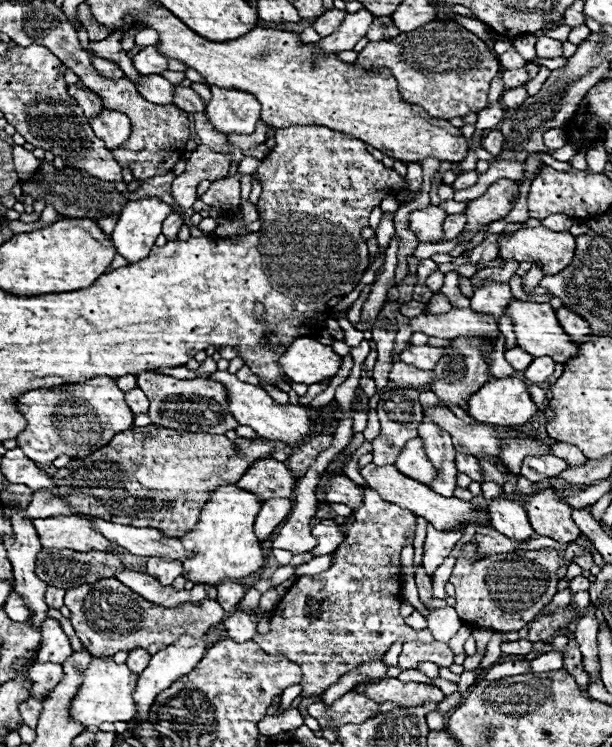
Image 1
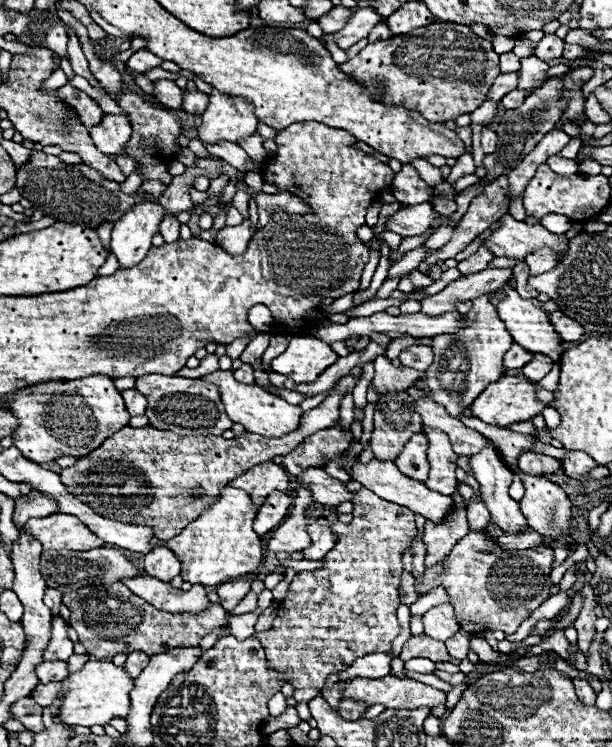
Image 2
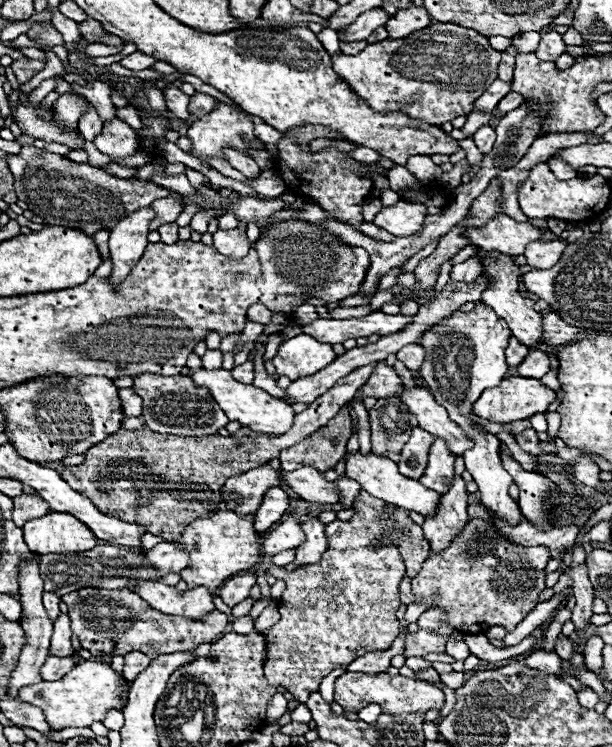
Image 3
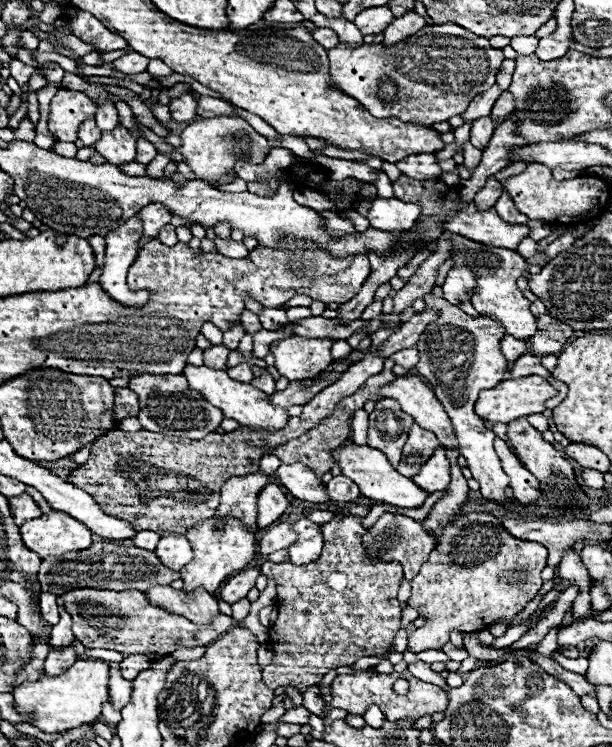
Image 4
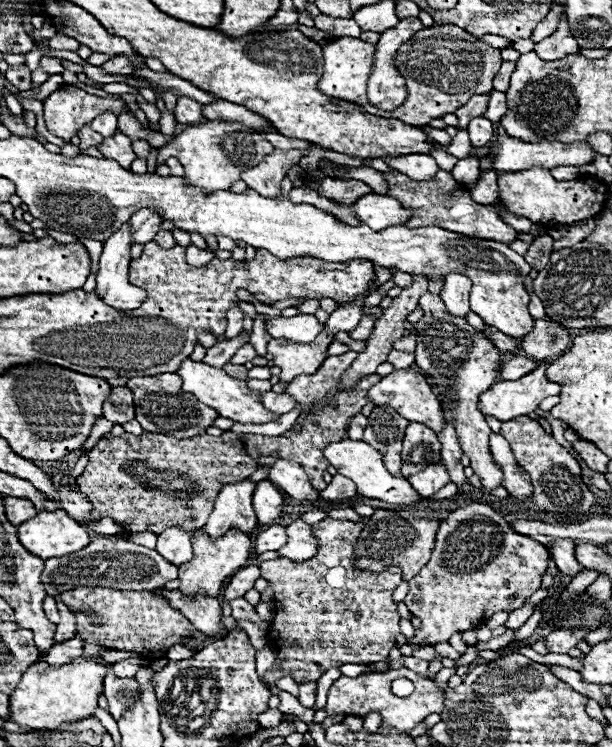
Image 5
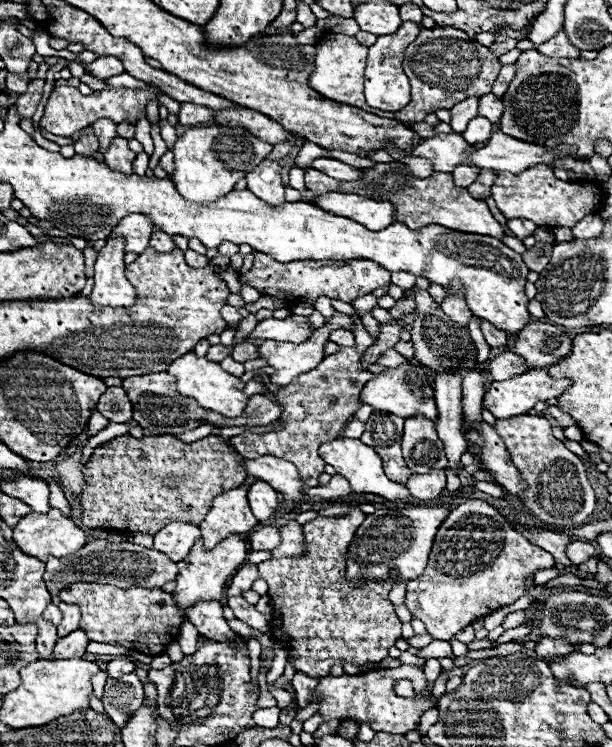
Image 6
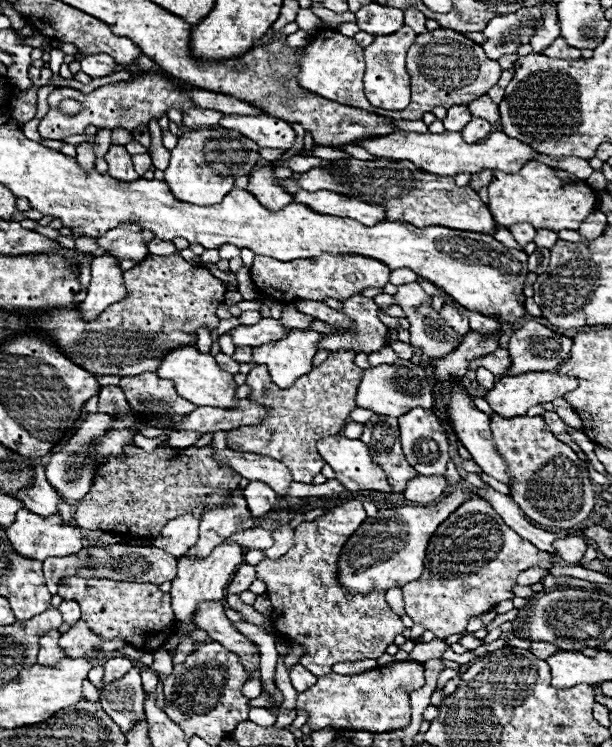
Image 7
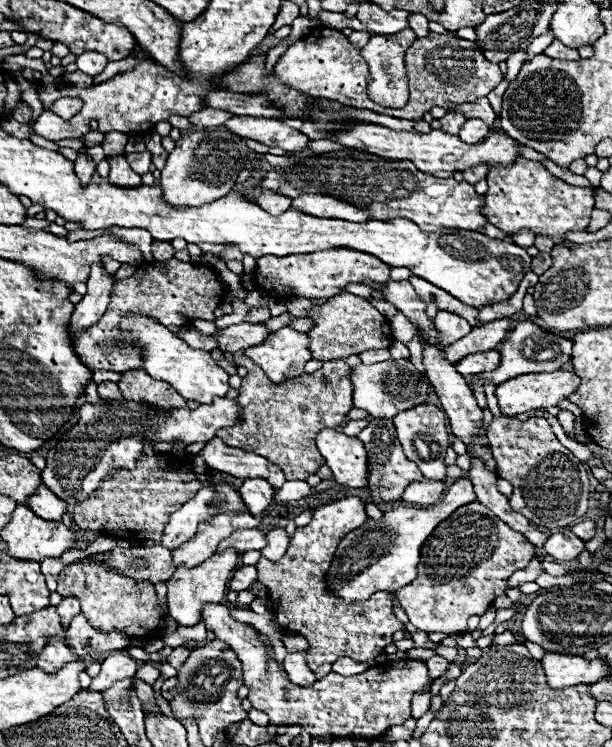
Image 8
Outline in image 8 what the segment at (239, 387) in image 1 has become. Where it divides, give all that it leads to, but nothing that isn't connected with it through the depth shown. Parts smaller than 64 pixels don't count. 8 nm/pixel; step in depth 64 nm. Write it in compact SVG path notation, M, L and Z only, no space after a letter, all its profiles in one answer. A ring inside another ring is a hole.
M126 314L122 316L118 328L122 334L132 336L132 342L128 342L128 346L140 352L142 368L148 372L148 376L172 384L172 388L176 388L186 400L192 398L198 400L200 404L212 404L214 398L224 398L226 392L230 390L228 386L230 376L220 366L216 366L216 362L210 358L210 352L190 348L184 340L180 340L160 322L140 314Z

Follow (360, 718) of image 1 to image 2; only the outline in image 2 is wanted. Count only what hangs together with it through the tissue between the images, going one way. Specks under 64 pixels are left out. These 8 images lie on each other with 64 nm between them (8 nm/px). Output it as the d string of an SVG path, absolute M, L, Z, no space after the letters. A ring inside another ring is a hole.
M342 700L340 702L340 708L338 708L338 714L344 718L344 720L360 720L360 714L366 710L368 706L364 702L354 702L354 700Z

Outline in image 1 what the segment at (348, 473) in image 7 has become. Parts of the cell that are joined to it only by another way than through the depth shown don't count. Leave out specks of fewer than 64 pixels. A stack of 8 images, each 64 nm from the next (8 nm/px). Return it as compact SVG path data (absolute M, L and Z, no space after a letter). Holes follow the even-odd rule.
M370 462L364 468L360 468L360 474L366 480L368 488L376 490L382 496L382 500L392 502L392 504L396 504L400 508L406 508L406 510L414 512L414 516L426 518L436 530L452 530L452 528L462 526L462 524L468 526L470 522L480 522L484 526L488 524L488 514L476 512L470 502L464 502L464 500L454 498L454 496L450 496L450 498L440 496L434 490L430 490L426 484L420 484L418 480L412 480L412 478L404 476L392 464L390 466L376 466L374 462Z

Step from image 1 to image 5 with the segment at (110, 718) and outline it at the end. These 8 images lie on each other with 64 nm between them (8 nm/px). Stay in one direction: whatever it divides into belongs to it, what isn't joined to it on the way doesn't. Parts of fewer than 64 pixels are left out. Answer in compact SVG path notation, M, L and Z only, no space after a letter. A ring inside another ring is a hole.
M82 656L70 664L62 664L56 668L44 662L34 662L26 672L22 672L20 684L10 694L8 722L34 730L56 730L62 722L92 716L98 706L98 694L102 690L102 680L106 672L106 664L86 660Z

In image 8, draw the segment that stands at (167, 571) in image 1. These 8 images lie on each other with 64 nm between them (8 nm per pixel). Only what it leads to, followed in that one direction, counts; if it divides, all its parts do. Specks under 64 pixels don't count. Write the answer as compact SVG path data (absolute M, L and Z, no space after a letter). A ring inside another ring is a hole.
M210 484L194 492L194 496L170 516L160 544L170 550L182 546L196 534L198 524L216 516L216 512L246 512L246 506L234 486Z

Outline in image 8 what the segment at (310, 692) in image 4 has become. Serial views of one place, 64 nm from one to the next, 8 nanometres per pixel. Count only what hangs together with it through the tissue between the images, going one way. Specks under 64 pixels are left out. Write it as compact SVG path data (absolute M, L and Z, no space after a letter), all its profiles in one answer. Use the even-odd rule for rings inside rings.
M288 652L284 658L284 670L298 686L308 686L316 680L314 672L306 664L306 652Z

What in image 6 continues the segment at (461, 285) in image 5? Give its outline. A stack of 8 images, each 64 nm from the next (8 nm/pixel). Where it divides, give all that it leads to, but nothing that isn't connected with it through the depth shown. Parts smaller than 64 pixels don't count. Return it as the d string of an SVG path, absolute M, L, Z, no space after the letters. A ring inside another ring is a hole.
M448 292L448 296L444 298L444 302L440 304L440 308L444 310L444 314L448 314L456 324L460 326L468 326L468 320L472 318L470 308L464 304L464 300L460 296L454 296L452 292Z

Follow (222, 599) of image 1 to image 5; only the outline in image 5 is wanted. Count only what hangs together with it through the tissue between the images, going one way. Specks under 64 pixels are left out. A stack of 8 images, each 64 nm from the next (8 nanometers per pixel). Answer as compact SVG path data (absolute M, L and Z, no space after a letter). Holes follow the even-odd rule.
M244 566L244 568L240 568L240 570L232 576L230 584L226 586L224 598L226 598L226 600L242 598L248 590L254 588L254 582L256 582L258 578L260 578L260 568L258 568L258 566Z

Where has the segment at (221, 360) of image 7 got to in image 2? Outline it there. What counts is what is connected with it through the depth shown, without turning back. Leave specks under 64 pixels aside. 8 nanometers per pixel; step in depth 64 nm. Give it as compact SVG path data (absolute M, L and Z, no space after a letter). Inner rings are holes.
M242 364L242 368L234 370L234 378L244 384L254 384L254 370L250 364Z

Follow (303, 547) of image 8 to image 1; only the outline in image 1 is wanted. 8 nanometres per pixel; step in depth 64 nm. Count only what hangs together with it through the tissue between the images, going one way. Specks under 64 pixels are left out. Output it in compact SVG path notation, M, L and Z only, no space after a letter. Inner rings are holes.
M370 488L364 490L364 504L362 504L362 508L356 508L356 510L353 511L353 516L356 520L354 520L352 524L340 524L340 530L344 530L346 536L344 536L344 542L342 542L342 544L336 548L336 552L334 552L332 566L330 566L326 572L316 574L316 576L300 576L300 578L294 582L294 586L288 590L288 594L286 594L286 596L278 602L278 606L274 608L270 632L268 632L268 634L256 634L256 636L252 638L252 640L258 642L260 648L262 648L264 652L268 652L270 656L284 656L284 658L292 660L294 664L298 664L298 666L302 668L302 696L304 696L304 698L312 698L312 696L322 694L328 686L336 684L342 674L350 672L350 670L356 668L360 662L368 662L368 660L372 660L372 658L376 658L376 656L384 656L384 654L388 652L388 648L390 648L398 638L402 638L402 640L424 640L424 642L434 640L428 630L420 630L420 632L418 632L418 630L412 630L412 628L402 620L402 616L398 614L398 608L400 608L400 596L398 596L398 594L400 594L400 550L414 538L416 516L412 516L412 512L408 512L408 510L404 510L404 508L396 508L396 504L388 504L386 500L380 500L380 496L378 496L374 490L370 490Z

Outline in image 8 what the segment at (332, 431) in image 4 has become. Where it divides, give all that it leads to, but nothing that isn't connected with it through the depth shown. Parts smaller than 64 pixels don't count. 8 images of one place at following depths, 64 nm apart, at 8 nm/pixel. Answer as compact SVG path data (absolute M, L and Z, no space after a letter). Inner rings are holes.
M330 360L324 366L316 370L314 374L300 376L298 380L272 386L272 394L240 394L236 398L236 404L242 408L242 418L232 428L220 428L218 438L232 448L254 452L258 456L272 460L274 464L282 468L286 480L306 480L310 474L316 474L316 470L326 464L326 460L320 456L320 452L316 452L316 446L314 446L316 432L320 428L340 426L344 422L344 416L352 408L352 384L348 378L352 368L348 368L344 360Z

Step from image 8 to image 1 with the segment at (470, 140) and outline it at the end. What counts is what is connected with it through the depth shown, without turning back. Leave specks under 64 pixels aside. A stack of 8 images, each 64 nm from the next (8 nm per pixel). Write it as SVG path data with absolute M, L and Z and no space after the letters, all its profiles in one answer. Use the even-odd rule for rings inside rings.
M490 130L490 132L482 138L482 148L488 150L490 154L496 154L496 152L502 150L502 142L504 142L502 134L500 134L498 130Z

